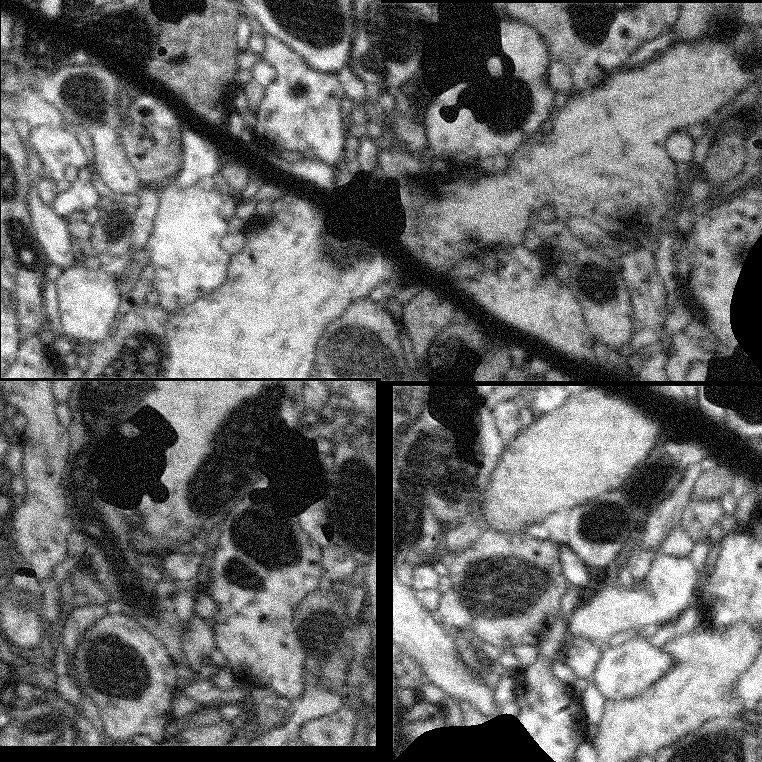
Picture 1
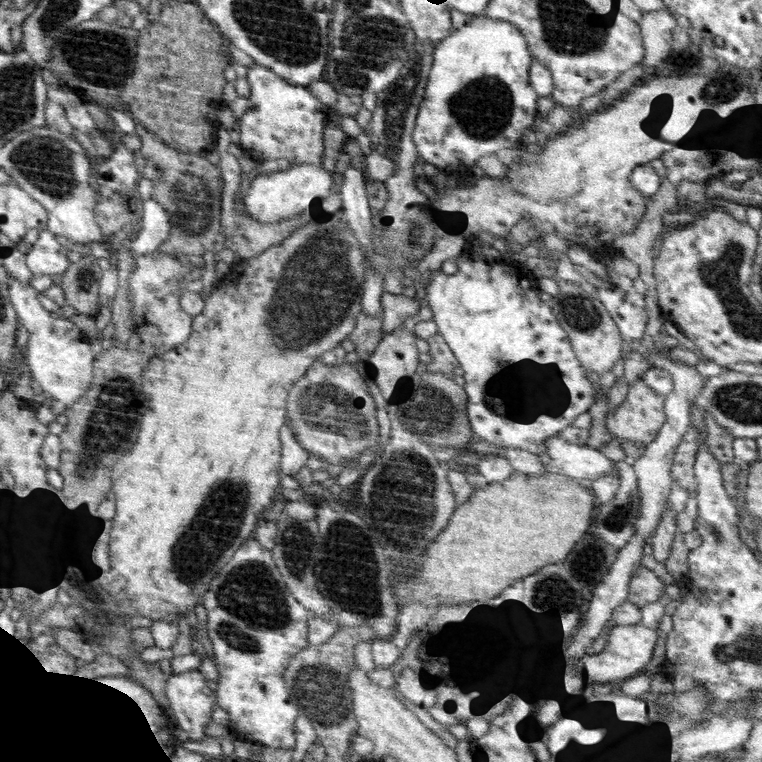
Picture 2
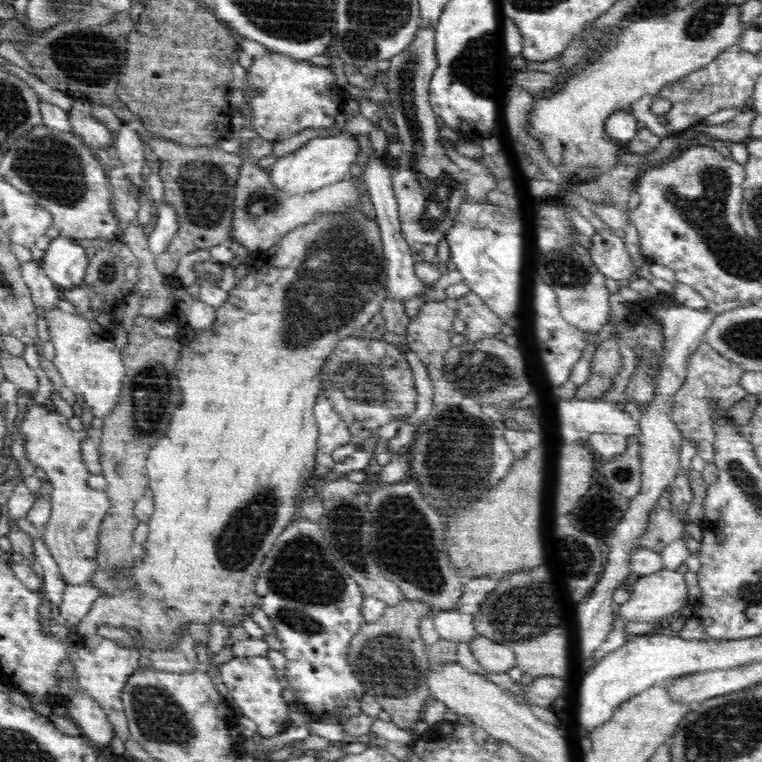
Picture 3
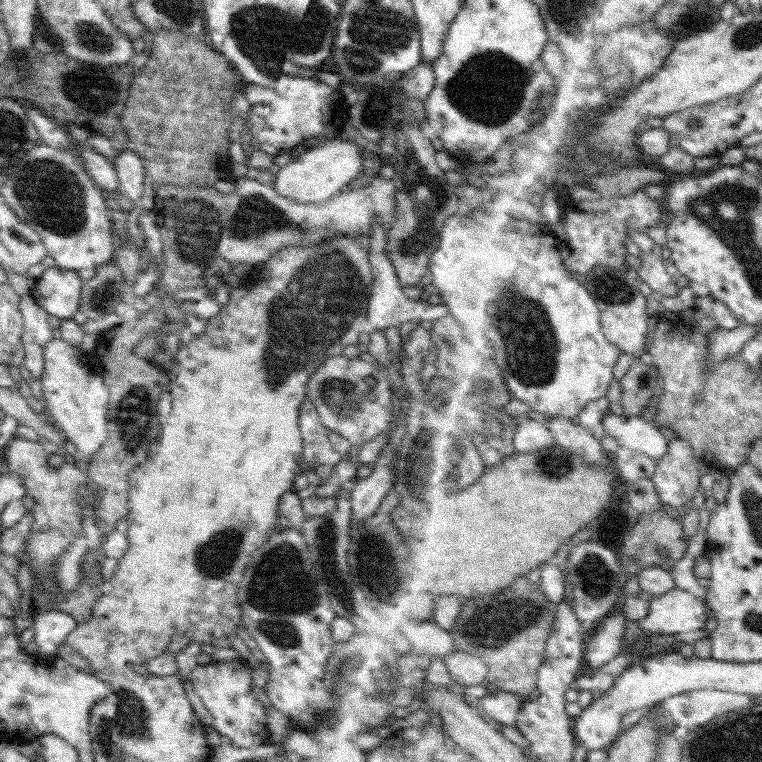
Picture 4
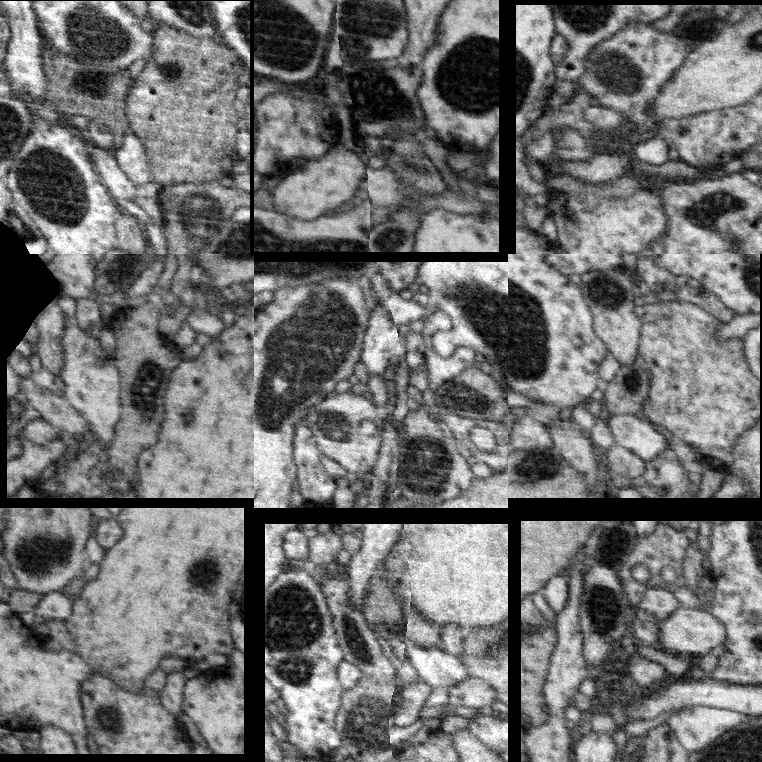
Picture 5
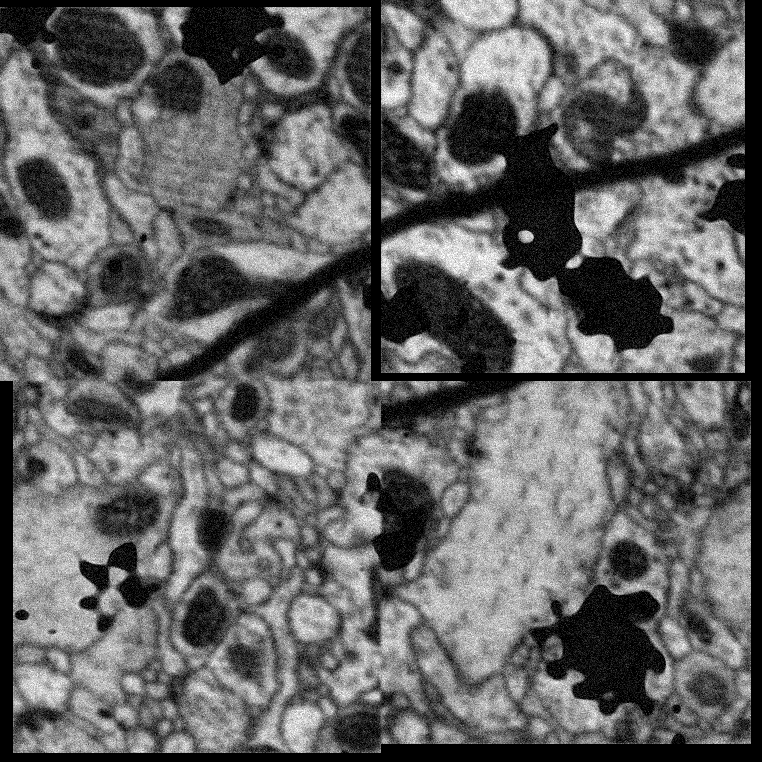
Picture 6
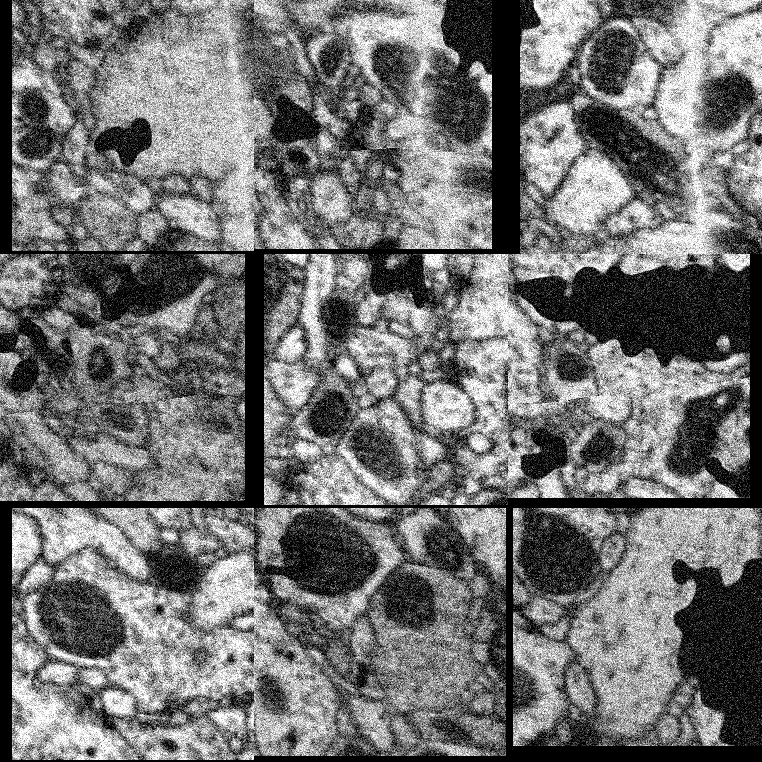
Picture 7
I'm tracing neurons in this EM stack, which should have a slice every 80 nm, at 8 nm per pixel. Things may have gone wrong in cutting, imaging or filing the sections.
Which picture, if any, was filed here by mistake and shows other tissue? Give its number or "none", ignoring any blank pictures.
none

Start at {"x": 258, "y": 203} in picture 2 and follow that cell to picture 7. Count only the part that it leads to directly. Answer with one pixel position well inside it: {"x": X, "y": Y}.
{"x": 596, "y": 187}

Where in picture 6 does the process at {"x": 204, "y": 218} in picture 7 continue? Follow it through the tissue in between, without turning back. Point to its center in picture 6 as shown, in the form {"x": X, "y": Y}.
{"x": 41, "y": 686}

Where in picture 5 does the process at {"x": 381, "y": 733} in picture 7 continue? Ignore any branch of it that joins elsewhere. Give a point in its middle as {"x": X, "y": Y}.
{"x": 121, "y": 187}

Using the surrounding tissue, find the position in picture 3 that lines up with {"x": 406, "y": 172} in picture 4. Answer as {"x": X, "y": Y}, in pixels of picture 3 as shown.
{"x": 413, "y": 152}

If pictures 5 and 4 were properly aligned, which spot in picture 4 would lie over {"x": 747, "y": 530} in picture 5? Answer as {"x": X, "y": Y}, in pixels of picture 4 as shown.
{"x": 742, "y": 511}

